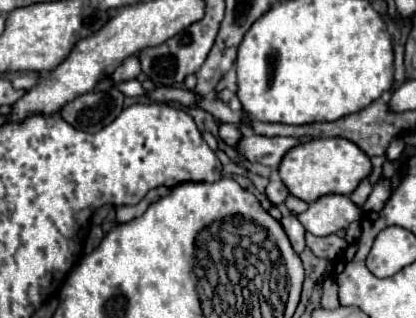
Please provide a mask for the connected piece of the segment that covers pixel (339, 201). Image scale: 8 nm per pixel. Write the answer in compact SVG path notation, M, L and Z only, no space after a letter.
M331 193L313 201L309 209L297 217L309 233L323 237L323 235L331 235L347 229L349 223L359 221L361 215L363 215L363 209L355 205L347 195Z

